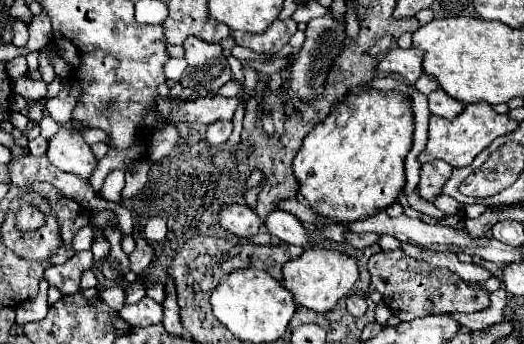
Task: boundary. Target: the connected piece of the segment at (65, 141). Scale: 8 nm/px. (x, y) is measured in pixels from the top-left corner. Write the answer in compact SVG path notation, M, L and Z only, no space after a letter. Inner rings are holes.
M71 122L61 124L63 130L57 132L49 140L47 158L59 170L75 174L83 180L89 180L93 170L97 168L97 158L91 152L89 144L85 144L79 134L71 132L71 128L75 128L75 126L81 126L81 124L71 124Z

